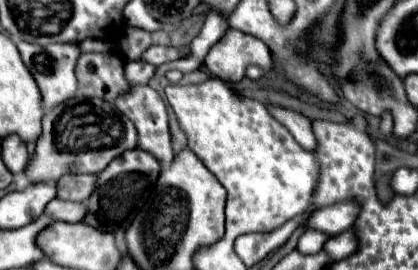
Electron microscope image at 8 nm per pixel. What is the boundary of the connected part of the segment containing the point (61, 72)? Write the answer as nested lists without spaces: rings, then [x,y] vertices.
[[[18,41],[16,43],[24,65],[28,67],[28,71],[34,75],[40,91],[42,91],[42,105],[46,111],[50,111],[52,107],[56,107],[56,103],[64,103],[64,99],[72,99],[78,91],[78,79],[76,79],[76,61],[80,57],[80,43],[72,41],[72,43],[56,43],[56,45],[34,45],[34,43],[26,43],[26,41]]]

